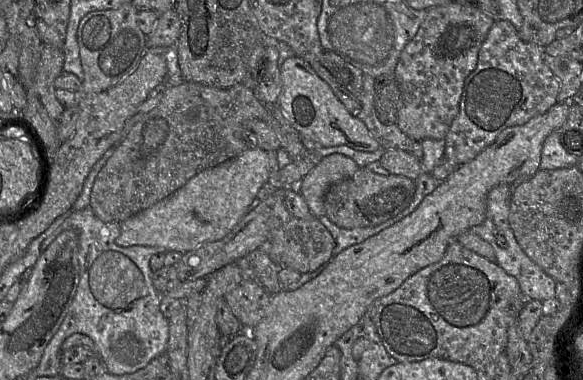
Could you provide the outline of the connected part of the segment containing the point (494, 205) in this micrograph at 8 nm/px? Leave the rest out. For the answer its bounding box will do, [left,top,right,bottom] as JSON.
[469,184,556,302]

